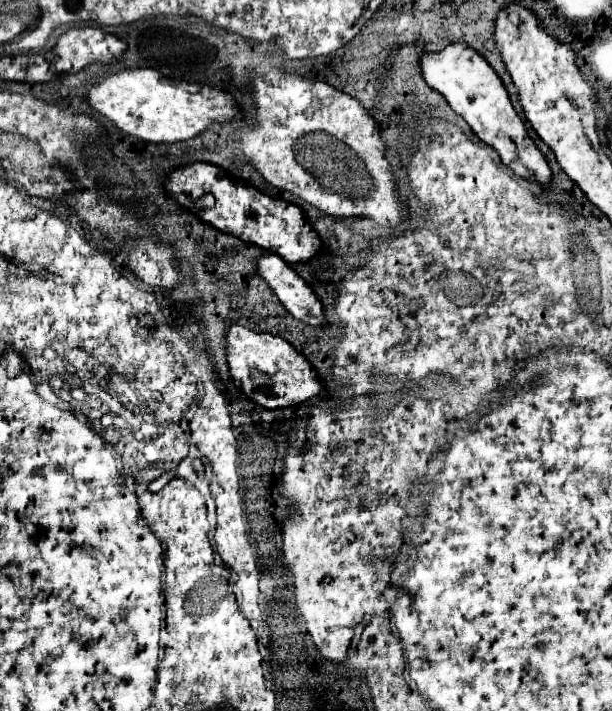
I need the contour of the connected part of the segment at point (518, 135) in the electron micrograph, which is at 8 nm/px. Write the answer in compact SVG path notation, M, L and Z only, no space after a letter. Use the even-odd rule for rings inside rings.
M455 41L453 45L447 45L447 49L443 49L441 53L423 53L419 65L425 83L447 99L449 107L469 123L469 127L481 141L497 149L501 161L507 167L511 167L517 175L525 179L537 181L539 185L549 185L551 169L543 153L527 137L525 125L517 117L501 79L475 49L471 49L463 41Z

